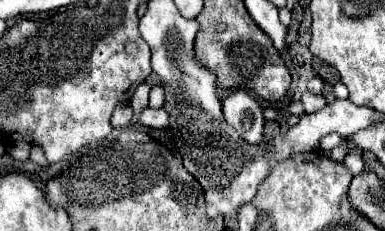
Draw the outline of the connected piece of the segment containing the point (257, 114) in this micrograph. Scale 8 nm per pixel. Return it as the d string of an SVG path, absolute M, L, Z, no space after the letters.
M233 90L223 100L223 114L231 128L249 144L259 144L263 138L263 108L243 90Z

